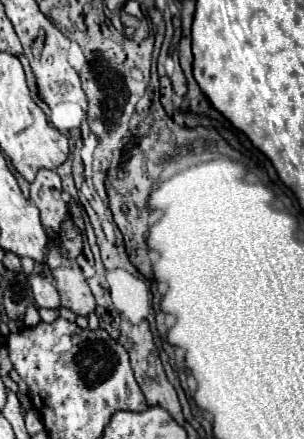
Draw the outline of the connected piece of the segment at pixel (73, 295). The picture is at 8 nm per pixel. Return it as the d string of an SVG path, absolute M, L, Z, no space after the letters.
M50 246L48 250L48 258L46 264L50 266L56 282L58 282L58 290L60 290L60 306L70 308L74 314L78 316L88 316L90 312L94 312L94 296L86 284L86 278L80 270L80 266L76 264L76 260L66 260L58 254L58 250L54 246Z

